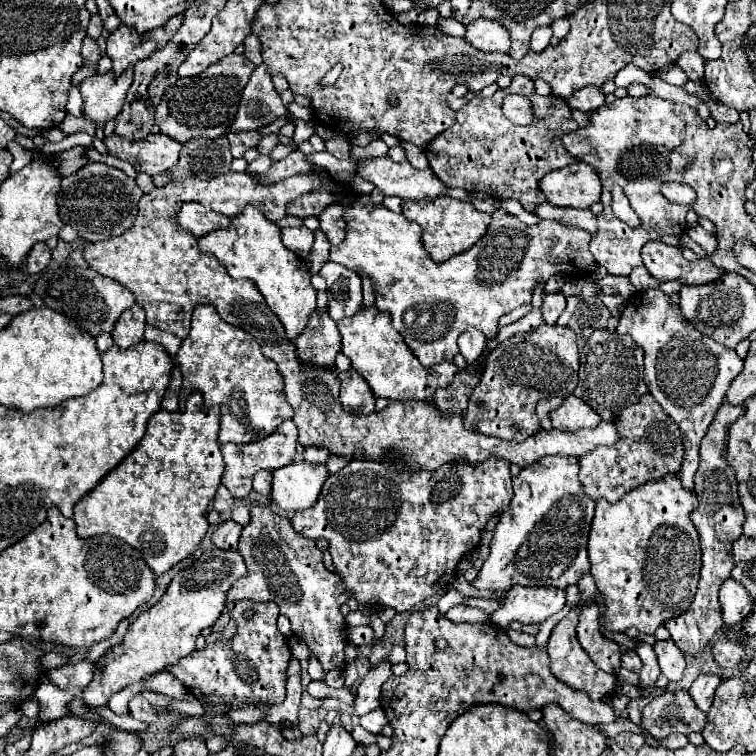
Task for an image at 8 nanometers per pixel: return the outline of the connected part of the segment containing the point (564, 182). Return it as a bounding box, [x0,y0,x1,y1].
[538,161,600,209]

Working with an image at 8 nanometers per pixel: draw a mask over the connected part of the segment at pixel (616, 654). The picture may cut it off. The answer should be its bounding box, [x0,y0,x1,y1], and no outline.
[578,601,620,673]

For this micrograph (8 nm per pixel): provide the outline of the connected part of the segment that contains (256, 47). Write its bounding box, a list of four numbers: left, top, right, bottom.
[244,35,262,65]

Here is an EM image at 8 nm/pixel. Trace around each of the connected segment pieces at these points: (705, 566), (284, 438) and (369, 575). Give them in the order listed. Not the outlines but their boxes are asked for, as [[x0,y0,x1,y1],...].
[[664,403,744,655],[222,419,298,499],[292,459,512,611]]

